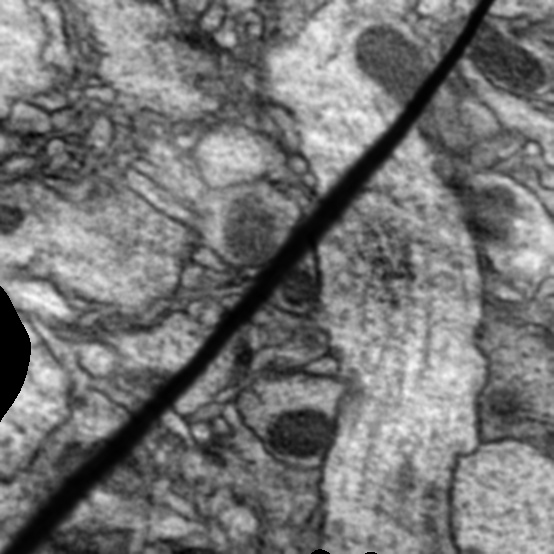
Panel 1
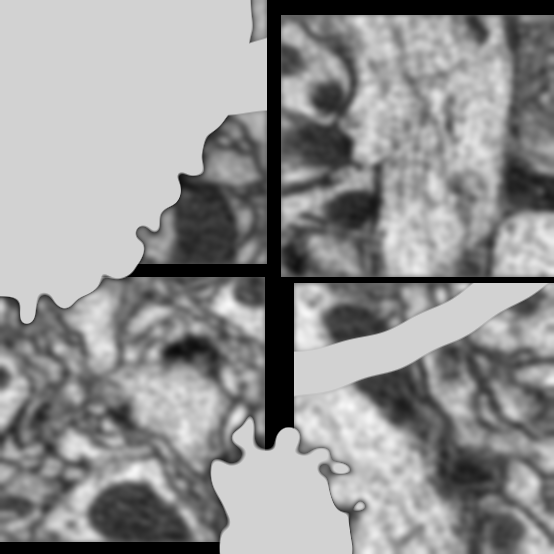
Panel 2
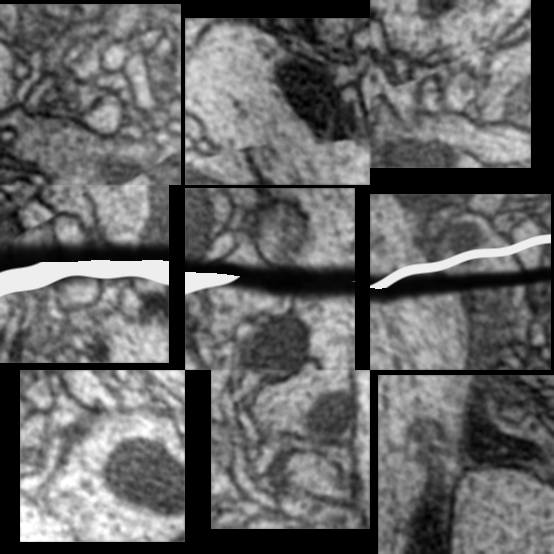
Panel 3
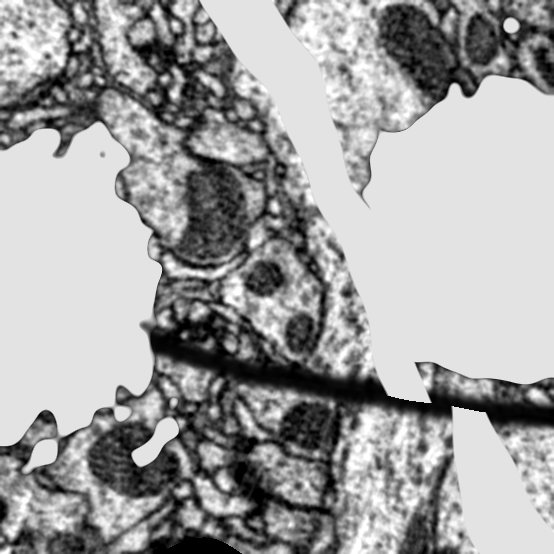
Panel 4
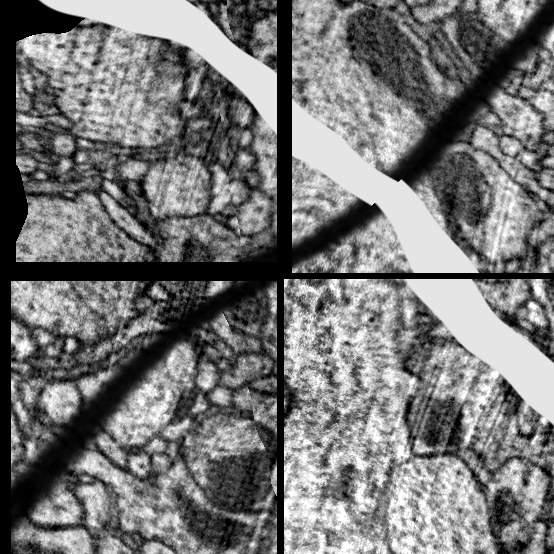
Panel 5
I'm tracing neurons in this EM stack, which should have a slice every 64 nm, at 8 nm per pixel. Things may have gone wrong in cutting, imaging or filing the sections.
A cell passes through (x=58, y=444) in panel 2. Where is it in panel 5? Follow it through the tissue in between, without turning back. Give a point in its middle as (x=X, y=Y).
(x=174, y=510)

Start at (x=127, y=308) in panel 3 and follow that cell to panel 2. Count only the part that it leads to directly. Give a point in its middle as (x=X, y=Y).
(x=157, y=352)

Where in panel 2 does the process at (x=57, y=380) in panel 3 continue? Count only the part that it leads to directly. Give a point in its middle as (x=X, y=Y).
(x=52, y=469)

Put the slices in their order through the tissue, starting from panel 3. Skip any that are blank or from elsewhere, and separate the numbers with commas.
3, 2, 4, 1, 5

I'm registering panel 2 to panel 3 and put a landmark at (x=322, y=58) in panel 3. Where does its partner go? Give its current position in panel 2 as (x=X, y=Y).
(x=366, y=296)

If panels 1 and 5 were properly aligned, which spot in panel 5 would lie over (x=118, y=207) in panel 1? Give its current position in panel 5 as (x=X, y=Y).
(x=83, y=216)

